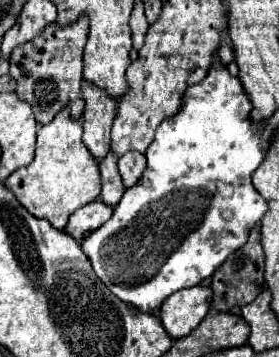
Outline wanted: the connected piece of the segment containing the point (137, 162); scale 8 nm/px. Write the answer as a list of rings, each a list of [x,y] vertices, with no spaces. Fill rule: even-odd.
[[[130,151],[118,159],[118,171],[122,177],[124,187],[132,187],[138,183],[140,175],[144,173],[146,167],[146,157],[138,151]]]

